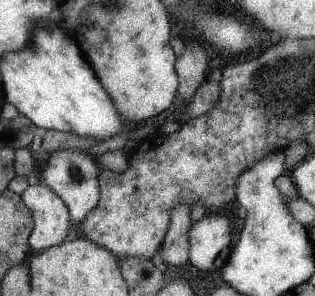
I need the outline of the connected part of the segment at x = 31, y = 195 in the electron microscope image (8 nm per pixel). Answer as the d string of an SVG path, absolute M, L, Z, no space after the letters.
M44 183L28 185L20 198L30 211L33 229L28 237L31 254L59 245L71 225L65 204Z

